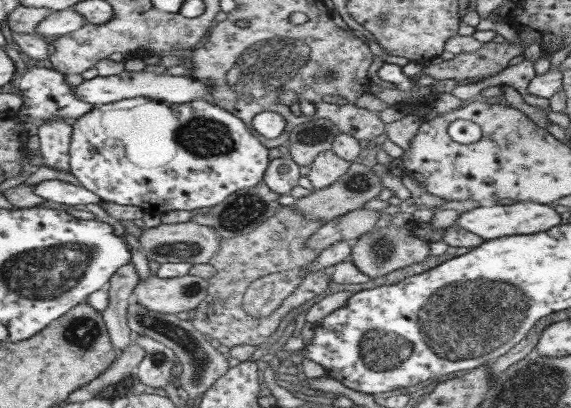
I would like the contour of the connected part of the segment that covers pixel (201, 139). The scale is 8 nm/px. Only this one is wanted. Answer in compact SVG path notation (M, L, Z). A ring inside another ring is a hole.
M131 97L119 99L107 104L94 105L90 111L83 113L71 125L69 141L69 172L78 181L78 185L94 193L100 200L117 205L139 207L143 213L163 215L169 211L192 211L199 208L214 207L228 195L240 189L250 189L256 183L263 181L263 173L268 165L268 149L259 142L257 133L249 130L243 121L228 113L225 109L218 109L206 100L192 100L183 104L173 104L167 101L149 100L145 97Z

